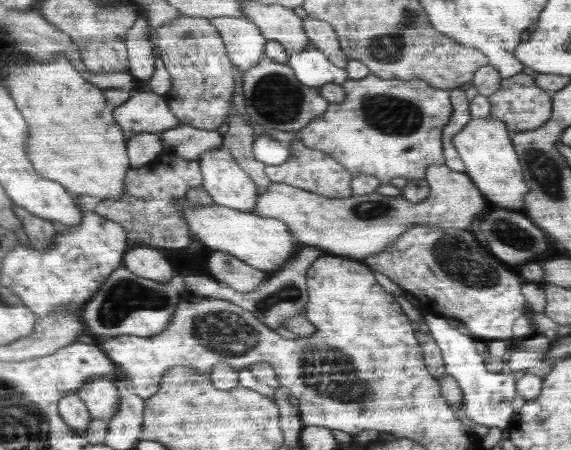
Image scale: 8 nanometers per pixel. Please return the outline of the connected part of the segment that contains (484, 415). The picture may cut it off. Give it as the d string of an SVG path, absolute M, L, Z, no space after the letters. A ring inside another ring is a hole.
M422 312L430 335L436 340L442 352L446 374L453 376L456 389L463 392L463 408L467 418L486 427L507 428L510 424L509 420L513 418L511 400L515 398L514 371L511 373L488 372L485 369L486 358L475 349L476 340L473 336L459 332L445 317Z

